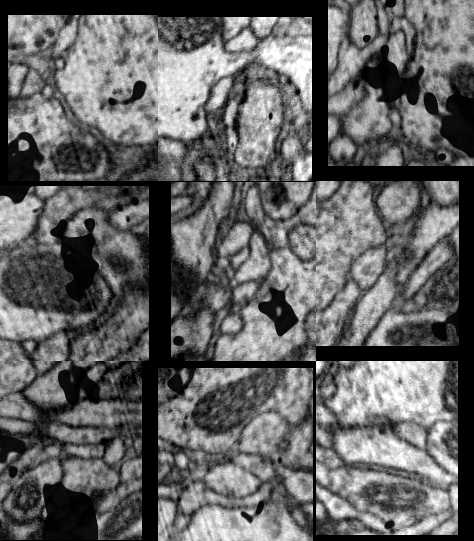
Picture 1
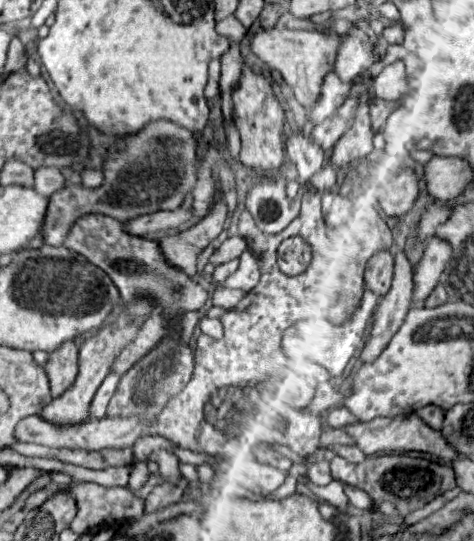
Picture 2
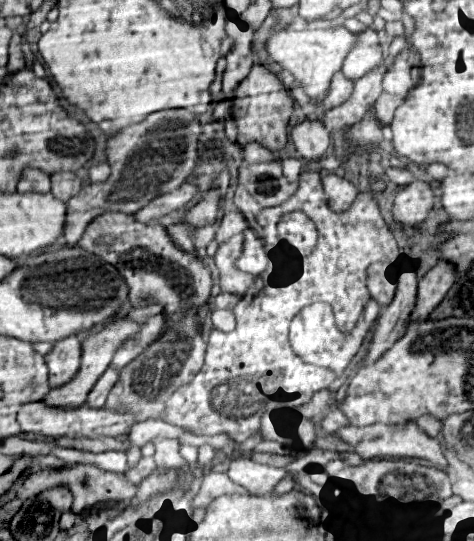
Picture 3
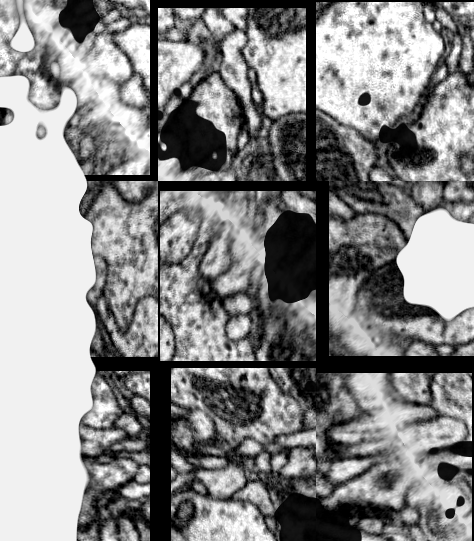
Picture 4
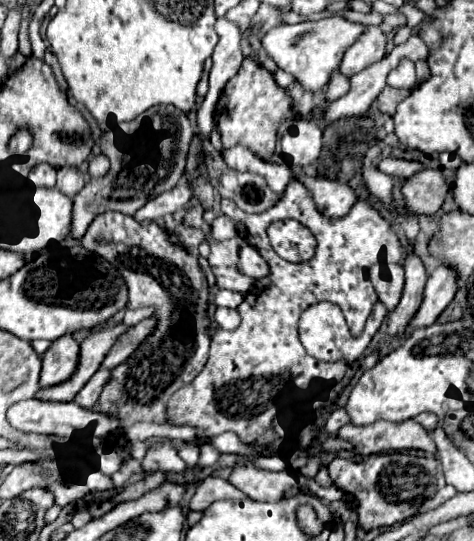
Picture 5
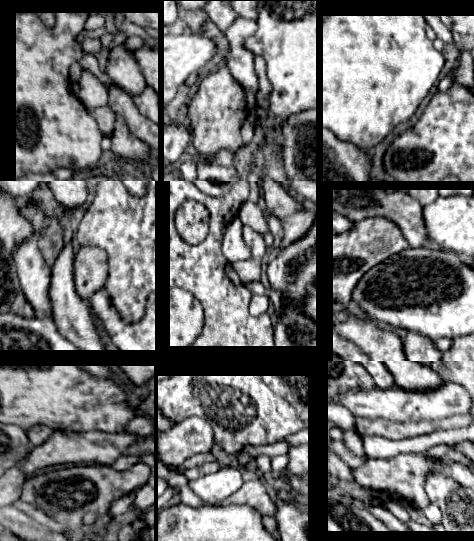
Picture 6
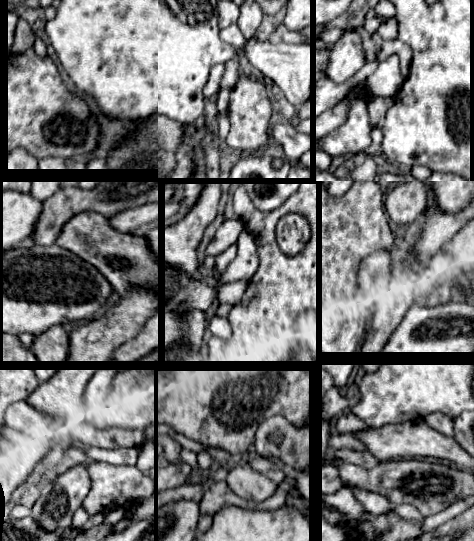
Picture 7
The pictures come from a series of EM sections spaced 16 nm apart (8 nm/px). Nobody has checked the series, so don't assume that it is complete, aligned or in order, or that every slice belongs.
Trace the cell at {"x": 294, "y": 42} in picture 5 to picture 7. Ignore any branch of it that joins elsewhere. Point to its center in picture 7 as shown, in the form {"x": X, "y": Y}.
{"x": 293, "y": 67}

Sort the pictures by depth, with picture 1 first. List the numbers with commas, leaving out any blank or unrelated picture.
1, 7, 2, 6, 3, 4, 5

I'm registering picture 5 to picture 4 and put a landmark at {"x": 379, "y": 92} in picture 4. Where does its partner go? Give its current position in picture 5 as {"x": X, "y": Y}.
{"x": 103, "y": 81}

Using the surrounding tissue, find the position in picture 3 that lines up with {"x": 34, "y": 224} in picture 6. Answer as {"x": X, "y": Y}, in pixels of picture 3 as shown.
{"x": 443, "y": 245}

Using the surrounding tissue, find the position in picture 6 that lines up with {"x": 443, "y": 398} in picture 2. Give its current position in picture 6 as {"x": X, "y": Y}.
{"x": 27, "y": 420}

